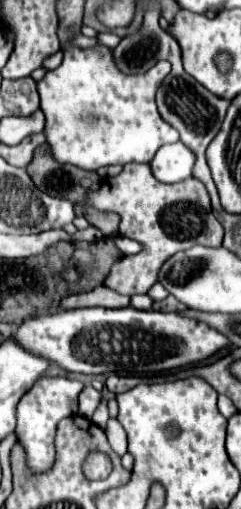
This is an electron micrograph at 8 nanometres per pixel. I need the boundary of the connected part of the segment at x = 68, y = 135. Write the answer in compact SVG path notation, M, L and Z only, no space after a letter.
M104 45L64 51L62 65L38 83L40 109L44 107L46 115L44 133L56 161L88 171L106 165L150 163L162 145L176 143L178 131L160 117L154 101L160 81L170 71L171 64L161 60L144 75L124 75L114 65L112 49Z

